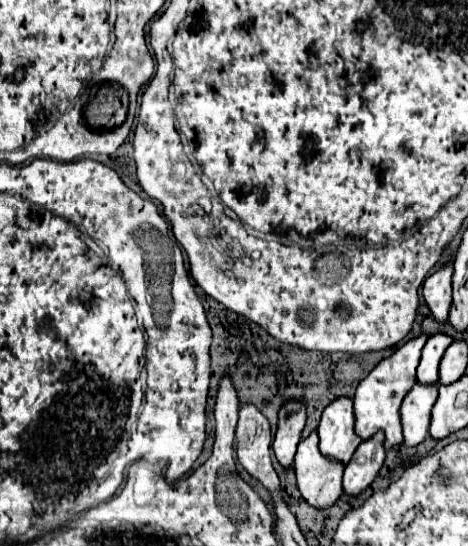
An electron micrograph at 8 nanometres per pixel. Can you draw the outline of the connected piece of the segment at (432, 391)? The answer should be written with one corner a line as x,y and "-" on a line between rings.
415,384
403,404
401,404
401,422
403,422
403,442
415,446
423,442
429,432
429,412
437,400
437,384

